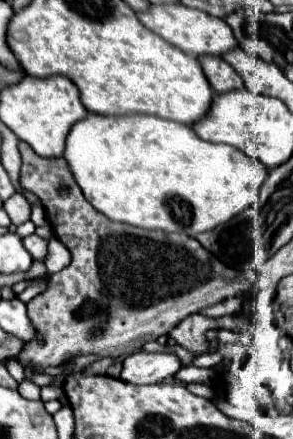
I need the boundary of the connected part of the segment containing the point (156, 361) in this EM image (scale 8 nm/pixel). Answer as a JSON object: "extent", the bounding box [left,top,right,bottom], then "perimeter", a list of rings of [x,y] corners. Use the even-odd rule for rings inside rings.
{"extent":[121,351,181,385],"perimeter":[[[137,351],[125,359],[121,379],[133,385],[153,385],[175,375],[179,369],[181,361],[177,355]]]}

